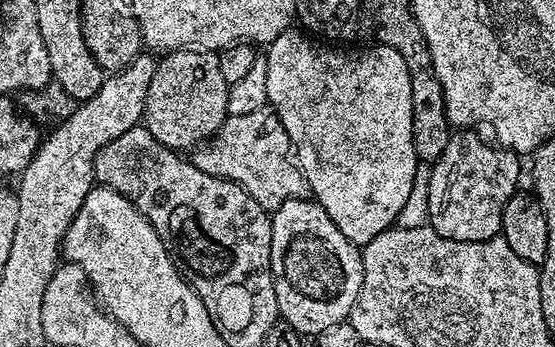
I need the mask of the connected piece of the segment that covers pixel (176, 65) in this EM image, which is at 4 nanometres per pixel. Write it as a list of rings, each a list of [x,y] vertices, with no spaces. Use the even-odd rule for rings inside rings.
[[[169,51],[157,62],[146,93],[143,126],[163,147],[195,148],[216,134],[228,118],[228,89],[215,51]]]

